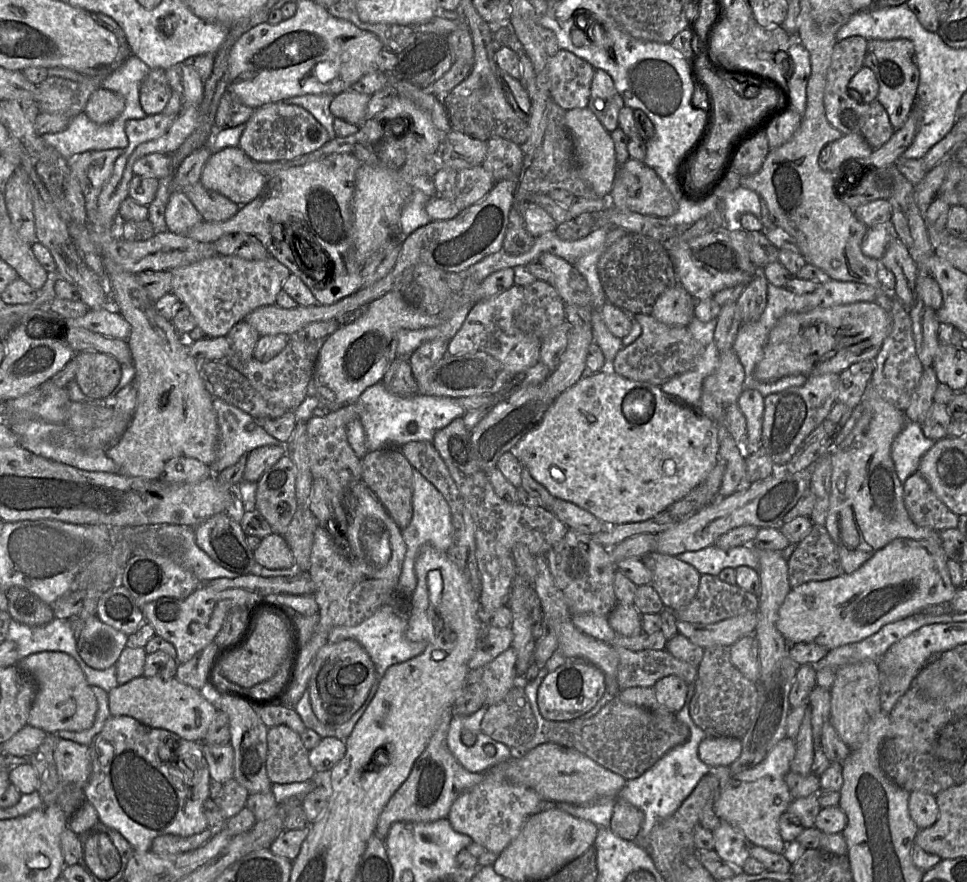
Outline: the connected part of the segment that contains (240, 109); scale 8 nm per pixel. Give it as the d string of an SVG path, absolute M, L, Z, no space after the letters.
M227 70L225 73L225 90L221 96L215 116L215 126L219 129L233 128L246 124L254 109L241 103L228 89Z

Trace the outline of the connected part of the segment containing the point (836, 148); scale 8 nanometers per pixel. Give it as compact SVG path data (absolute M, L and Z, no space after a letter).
M861 133L843 135L821 150L819 164L825 170L837 171L840 164L844 165L853 159L867 158L872 150Z

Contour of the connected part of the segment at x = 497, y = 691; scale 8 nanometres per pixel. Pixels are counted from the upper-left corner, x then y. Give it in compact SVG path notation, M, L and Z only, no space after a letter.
M511 646L486 665L469 670L467 684L482 682L486 686L484 706L501 702L517 683L517 655Z

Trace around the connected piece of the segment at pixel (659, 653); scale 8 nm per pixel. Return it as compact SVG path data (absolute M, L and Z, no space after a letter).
M617 647L619 657L617 667L618 690L632 687L653 687L655 683L669 675L682 678L687 684L693 683L698 668L675 658L667 650L644 649L632 651Z

